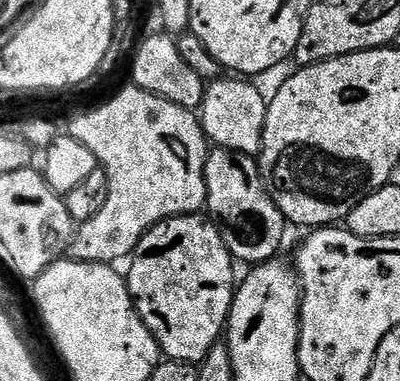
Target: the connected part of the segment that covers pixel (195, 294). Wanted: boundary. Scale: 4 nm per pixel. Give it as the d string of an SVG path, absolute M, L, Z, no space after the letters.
M203 214L174 216L162 220L141 238L130 257L130 264L131 269L125 272L127 288L131 291L131 299L135 301L141 322L145 322L145 326L159 343L160 353L169 360L184 360L187 364L198 365L205 354L209 354L211 347L220 343L237 291L237 264L231 251L225 246L215 221Z

